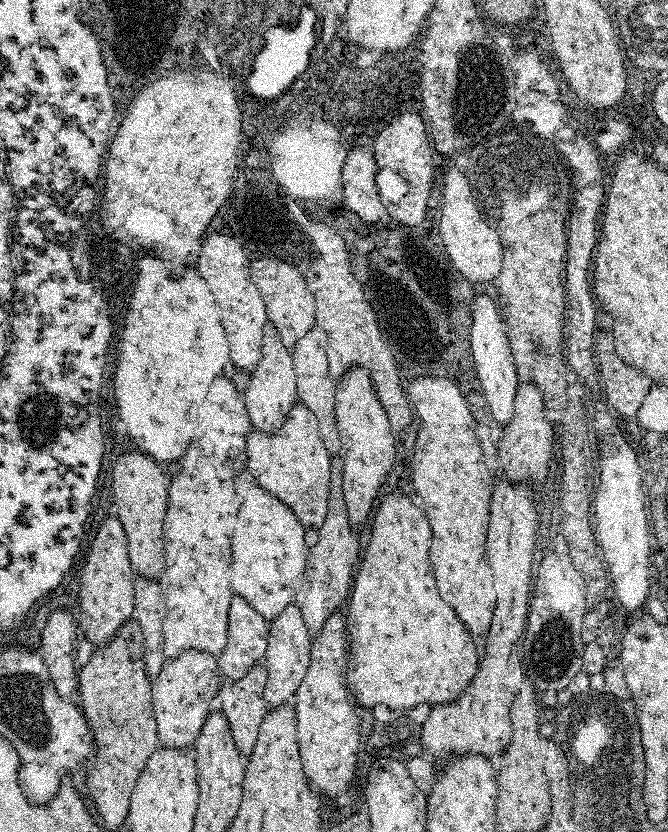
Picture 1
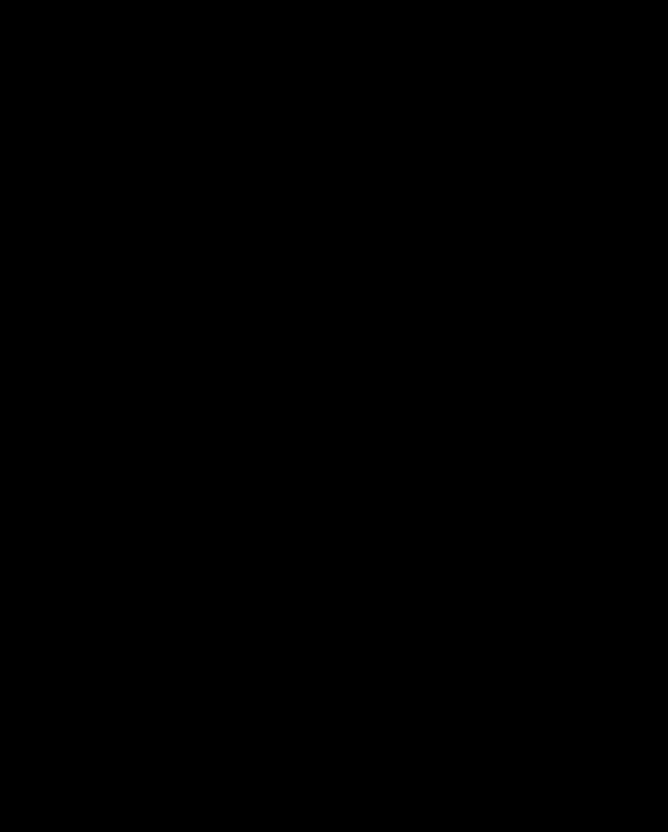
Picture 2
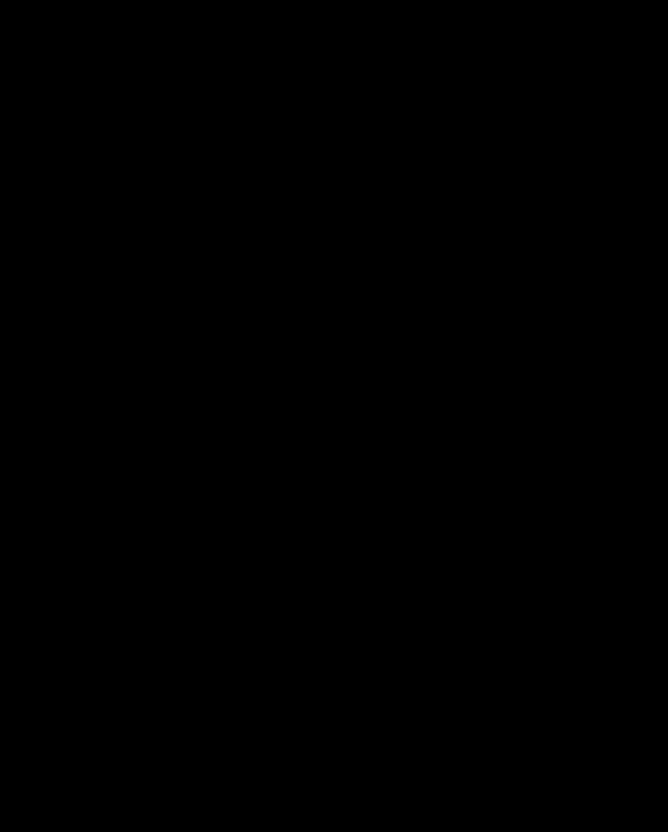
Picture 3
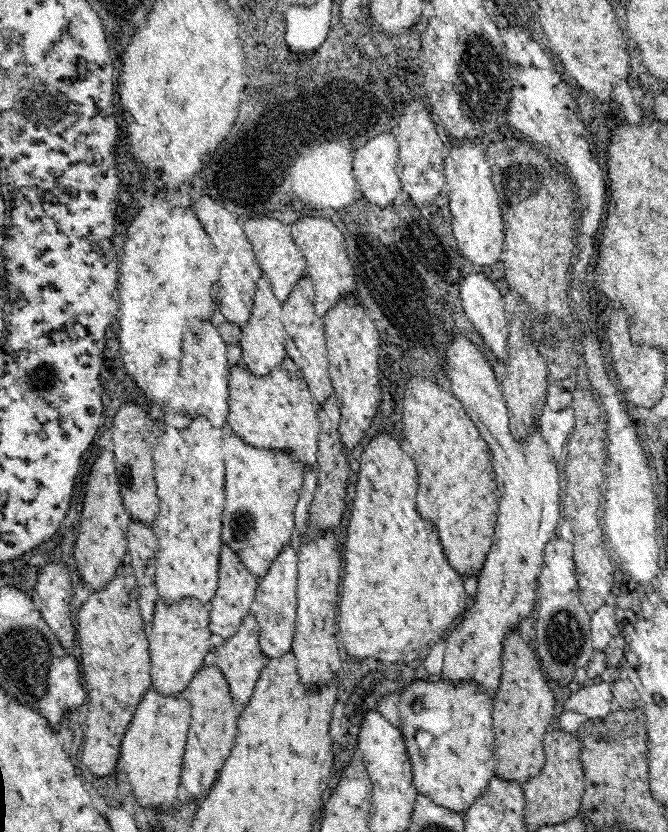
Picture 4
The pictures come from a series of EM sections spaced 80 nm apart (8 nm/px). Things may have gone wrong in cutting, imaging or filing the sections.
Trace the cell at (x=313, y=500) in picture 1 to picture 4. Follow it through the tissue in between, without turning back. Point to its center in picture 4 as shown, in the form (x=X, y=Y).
(x=274, y=412)

